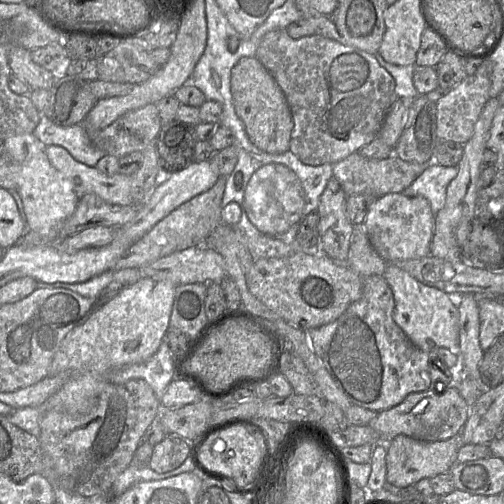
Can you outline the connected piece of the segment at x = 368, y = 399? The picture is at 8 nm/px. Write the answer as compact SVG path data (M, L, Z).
M369 275L362 278L362 296L359 300L353 302L336 320L325 324L320 327L313 328L311 330L304 330L308 333L310 344L314 352L323 361L325 368L335 381L338 388L344 393L348 400L353 405L360 406L365 409L373 410L376 412L388 410L398 404L400 404L406 396L412 392L427 391L431 385L431 379L429 374L429 355L416 347L410 339L406 336L403 330L396 324L393 319L393 311L395 307L395 301L392 290L383 276Z

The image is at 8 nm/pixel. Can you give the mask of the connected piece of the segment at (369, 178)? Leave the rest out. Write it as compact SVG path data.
M354 152L335 164L332 164L333 178L335 178L345 194L345 212L353 227L363 227L363 223L374 201L389 193L403 193L432 163L431 160L425 163L410 163L391 155L383 160L369 159Z

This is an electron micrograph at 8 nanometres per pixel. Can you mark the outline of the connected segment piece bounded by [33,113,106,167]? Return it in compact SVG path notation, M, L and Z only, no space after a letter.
M42 113L33 133L45 146L61 146L75 160L87 166L95 167L97 162L106 155L91 143L83 123L62 126Z

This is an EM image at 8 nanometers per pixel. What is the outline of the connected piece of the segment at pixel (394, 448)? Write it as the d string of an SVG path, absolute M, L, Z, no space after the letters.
M460 433L447 440L435 442L398 435L388 442L386 482L397 487L407 487L416 484L421 479L430 479L441 473L449 472L456 463L456 456L461 446Z

